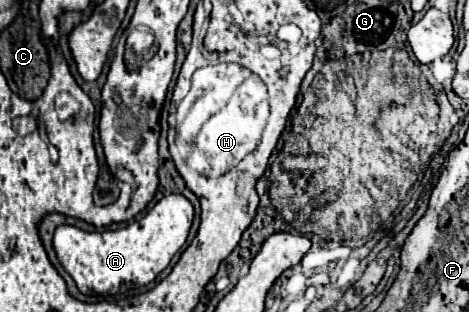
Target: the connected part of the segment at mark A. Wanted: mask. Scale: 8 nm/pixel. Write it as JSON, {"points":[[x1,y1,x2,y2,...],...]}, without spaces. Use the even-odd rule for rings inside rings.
{"points":[[167,195,149,213,151,225,139,219,127,227,101,233,87,233,69,225,55,229,53,247,57,251,57,259,83,295,93,291,103,296,115,296,125,292,125,283,147,285,169,265,171,257,181,249,189,235,193,205,183,195]]}

